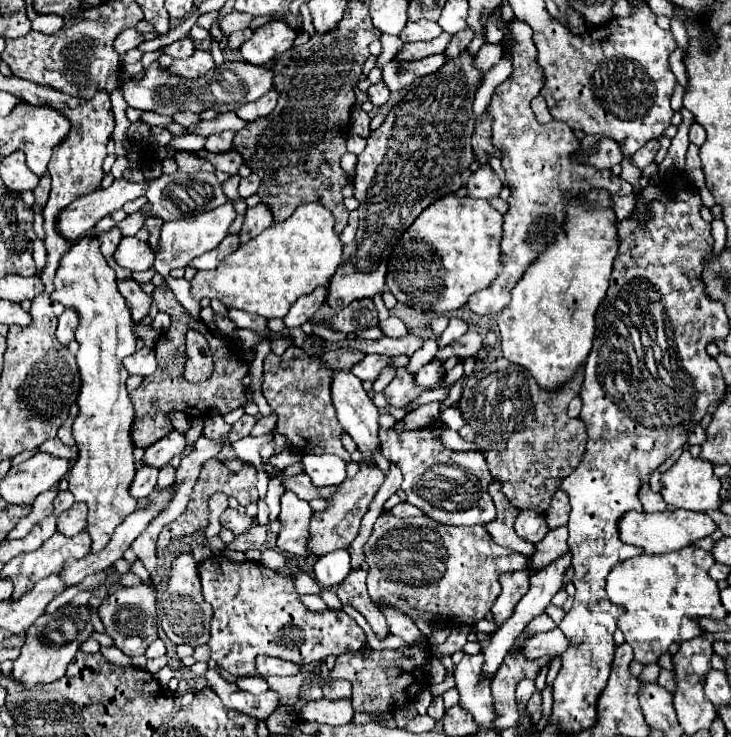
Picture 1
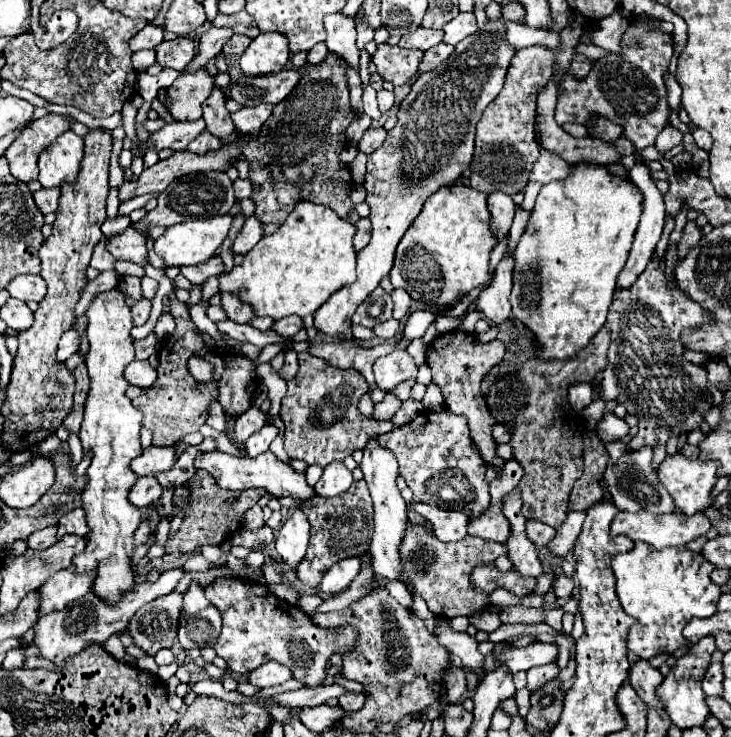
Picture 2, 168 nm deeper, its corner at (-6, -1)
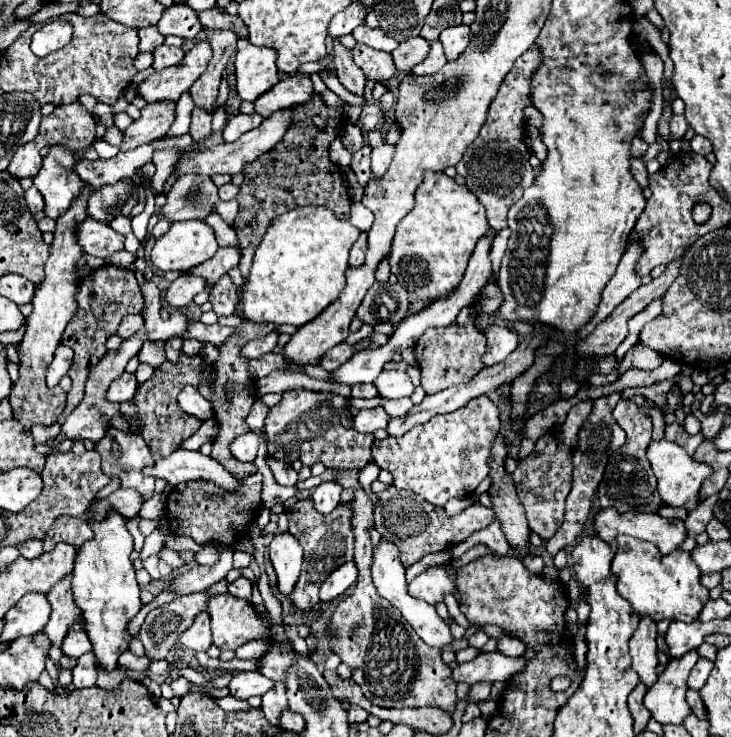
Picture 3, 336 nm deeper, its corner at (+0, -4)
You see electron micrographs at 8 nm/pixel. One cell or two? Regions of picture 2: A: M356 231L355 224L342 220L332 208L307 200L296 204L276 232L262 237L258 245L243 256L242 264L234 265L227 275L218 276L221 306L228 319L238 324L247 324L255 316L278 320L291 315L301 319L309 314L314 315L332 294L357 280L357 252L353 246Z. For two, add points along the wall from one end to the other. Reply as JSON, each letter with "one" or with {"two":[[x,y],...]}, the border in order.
{"A":{"two":[[221,292],[228,291],[233,293],[247,303],[255,315]]}}

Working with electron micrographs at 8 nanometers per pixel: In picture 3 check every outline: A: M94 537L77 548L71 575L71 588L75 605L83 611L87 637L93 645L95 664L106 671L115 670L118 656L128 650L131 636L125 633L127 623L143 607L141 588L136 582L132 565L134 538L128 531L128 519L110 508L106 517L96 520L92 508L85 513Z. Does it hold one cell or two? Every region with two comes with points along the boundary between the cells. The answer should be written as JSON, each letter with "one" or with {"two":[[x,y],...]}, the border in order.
{"A":"one"}

